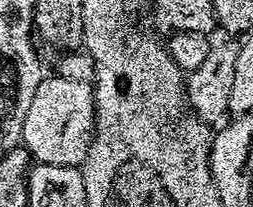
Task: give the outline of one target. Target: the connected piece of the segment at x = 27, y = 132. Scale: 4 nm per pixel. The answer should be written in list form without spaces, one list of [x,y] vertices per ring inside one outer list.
[[[52,73],[38,85],[38,90],[30,101],[30,110],[26,112],[26,125],[22,125],[22,146],[36,163],[58,165],[59,167],[80,167],[96,134],[96,93],[92,83],[70,81]]]

